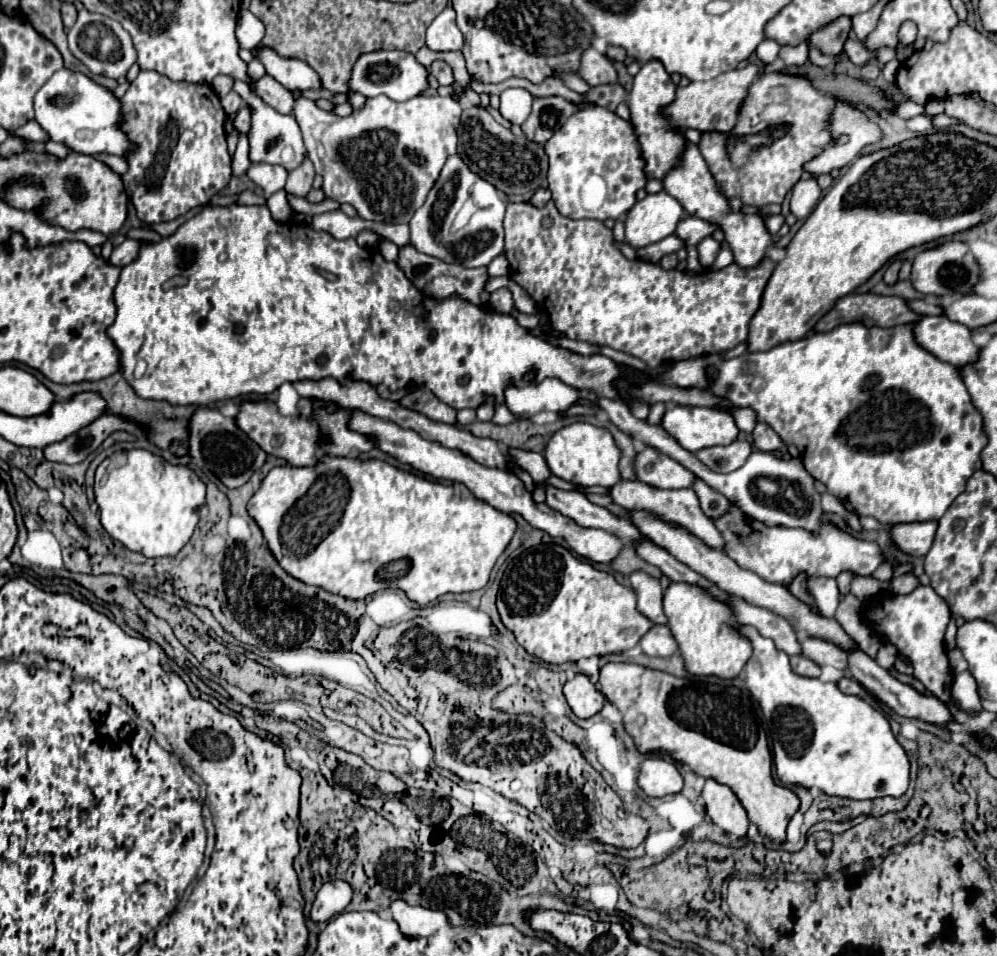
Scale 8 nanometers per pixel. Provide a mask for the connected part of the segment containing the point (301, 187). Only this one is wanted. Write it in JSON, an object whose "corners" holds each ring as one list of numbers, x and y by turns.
{"corners":[[304,158,300,168,288,172,288,180,286,180,284,190,294,196,306,196,308,190,312,188,312,180,314,180,314,166,308,158]]}

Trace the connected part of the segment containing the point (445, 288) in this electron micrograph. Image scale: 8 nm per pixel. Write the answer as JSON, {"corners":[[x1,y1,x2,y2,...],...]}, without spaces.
{"corners":[[414,246,400,248,398,266,414,282,414,286,418,290,422,290,424,294,428,294,428,296,448,298,452,294,458,294,460,298,464,298,464,300,468,300,472,304,488,304,490,296,484,292,484,282,488,280,486,268,464,268,462,264,446,264,446,262,442,262,438,258,432,258,432,256,426,256,426,254,418,252]]}

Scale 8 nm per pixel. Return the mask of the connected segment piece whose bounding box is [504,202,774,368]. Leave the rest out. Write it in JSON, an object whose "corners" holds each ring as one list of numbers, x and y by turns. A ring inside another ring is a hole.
{"corners":[[520,202,520,204,508,204,506,216,504,216,504,234,506,234,506,248,504,248,504,256,510,262,510,278,524,288,524,292,536,302,536,306,548,314,550,318,550,326,552,330,558,330,562,334,566,334,572,340,582,340,582,342,590,342,590,344,598,344,598,346,610,346,614,350,626,352,630,356,640,358,642,362,646,362,650,368,658,368,660,364,672,362,672,360,682,360,682,358,692,358,692,356,700,356,700,354,718,354,718,352,726,352,732,350,734,346,738,346,740,342,744,342,748,338,748,322,750,318,758,312,760,308,760,300,762,300,762,292,766,282,770,280,772,272,774,272,774,262,770,258,764,258,764,262,756,268,740,268,736,264,730,264,724,270,718,272,710,272,704,270,702,274,690,276,682,270,664,270,660,268,660,264,652,264,652,262,644,262,644,260,628,260,620,248,614,244,612,232,598,220,572,220,562,216,556,206,552,202,548,202,544,208,536,208,530,202],[550,216,554,220,552,228,542,228,542,218]]}

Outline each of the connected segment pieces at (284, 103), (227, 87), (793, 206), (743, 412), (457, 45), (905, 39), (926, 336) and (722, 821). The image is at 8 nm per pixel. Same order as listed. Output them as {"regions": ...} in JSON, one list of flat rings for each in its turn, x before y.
{"regions":[[[264,76,258,82,254,82,254,92,268,104,272,106,276,112,280,114,292,114,292,106,294,106,294,98,290,94,290,90,286,90,280,82,276,82,272,76]],[[216,76,216,78,212,80,212,88,216,90,216,94,218,94,220,98,224,98,224,96,232,90,232,86,234,86,234,78,232,78,232,76]],[[800,180,790,194,790,212,796,218,808,218,814,206,818,204,822,190,818,188,816,180]],[[734,408,734,410,732,410,732,416,734,416,734,420,736,420,736,426,738,426,742,432,750,434,750,432,754,430,754,426,756,426,756,414,754,414,750,408]],[[448,4,428,26,426,32,426,46,434,52,450,52,450,50,462,50,464,38,454,22,456,14,454,8]],[[904,22,902,28,900,28,900,32,898,32,898,42,904,44,904,46,908,46,914,40,916,40,916,24,914,22]],[[920,316,912,328,918,346,938,360,964,366,978,358,978,346,970,340,970,330,946,316]],[[706,780,702,790,706,814,724,832,744,838,748,832,748,816,736,794,716,780]]]}

